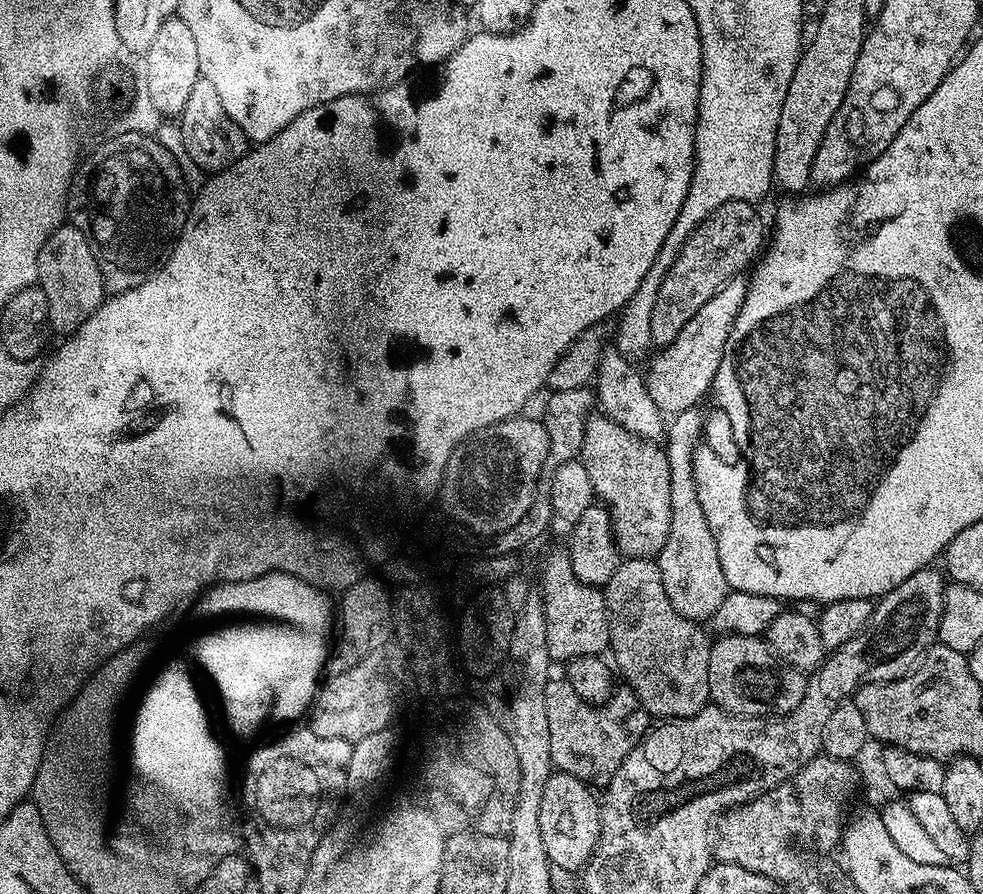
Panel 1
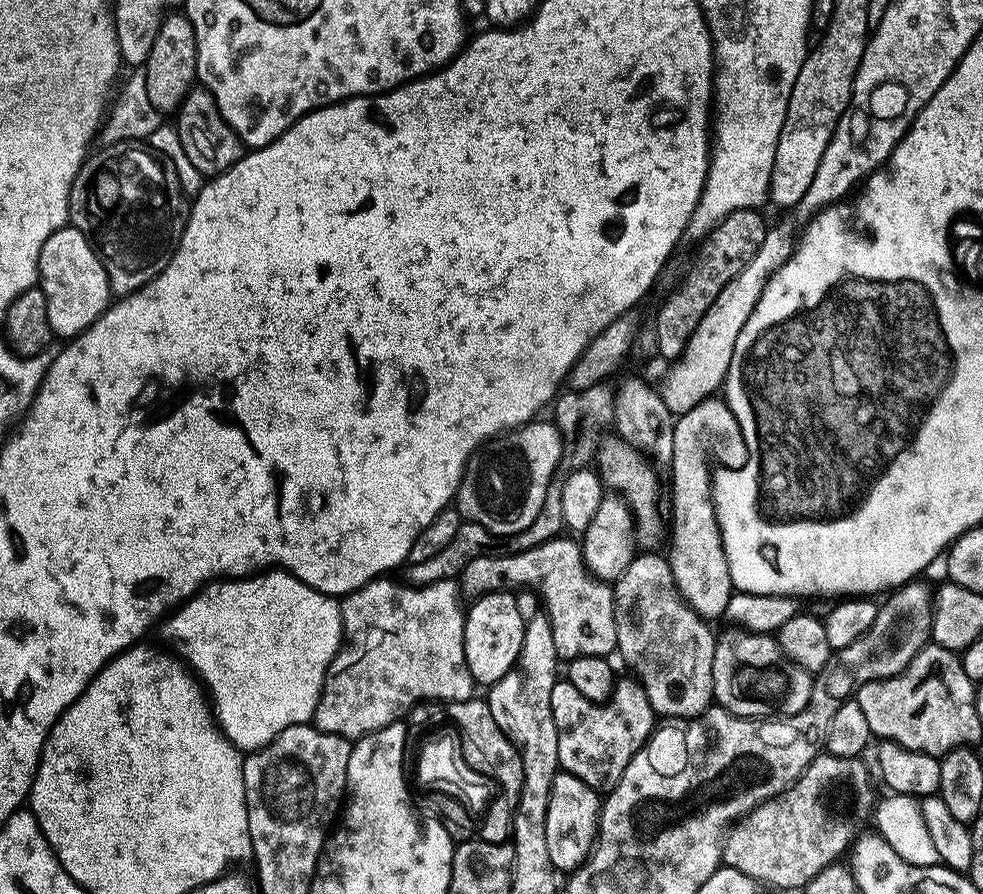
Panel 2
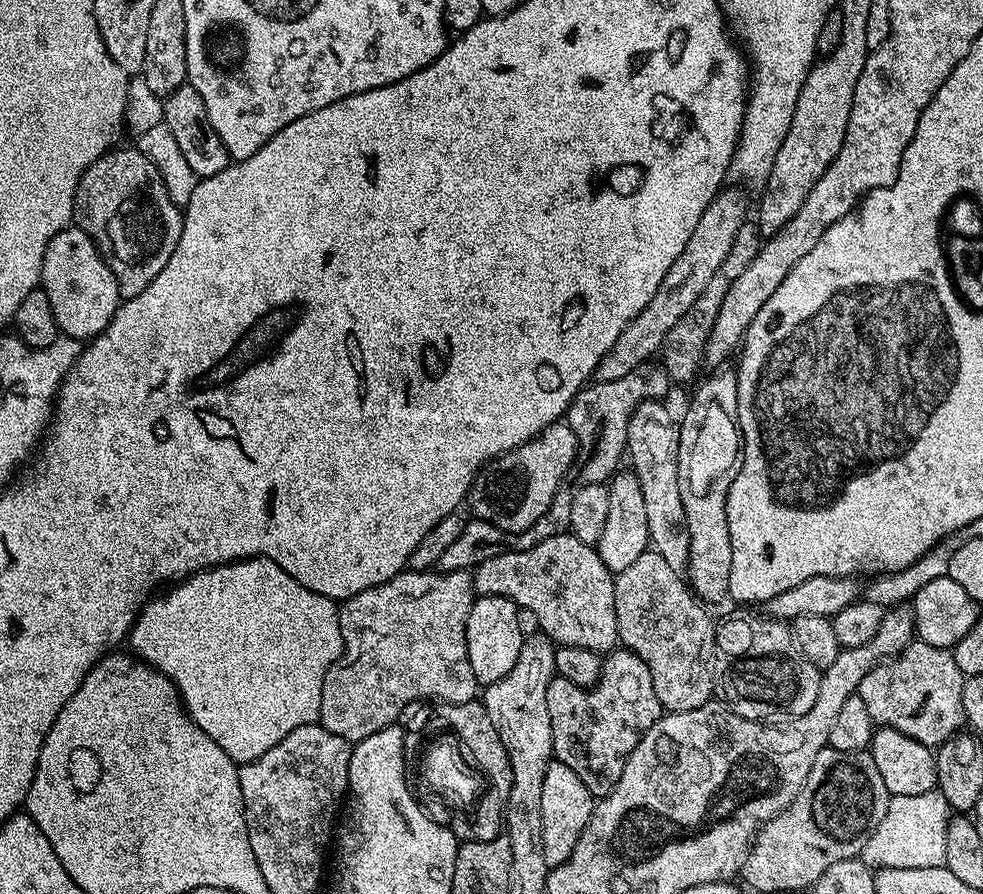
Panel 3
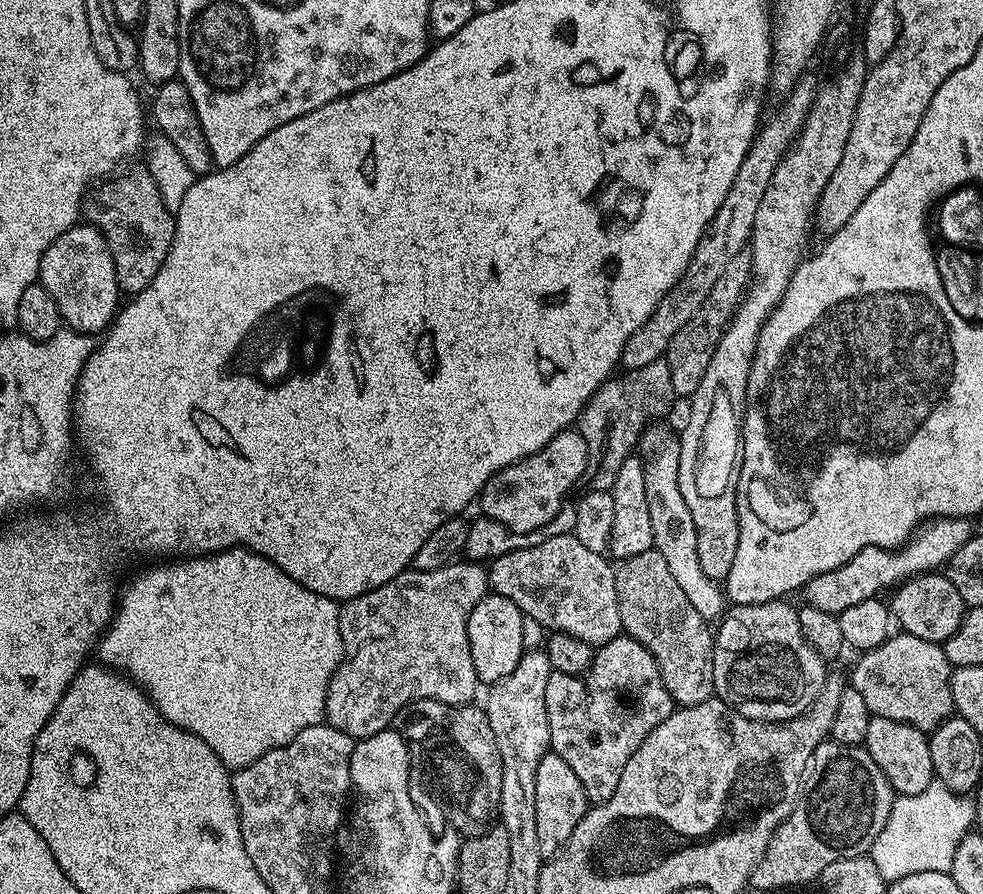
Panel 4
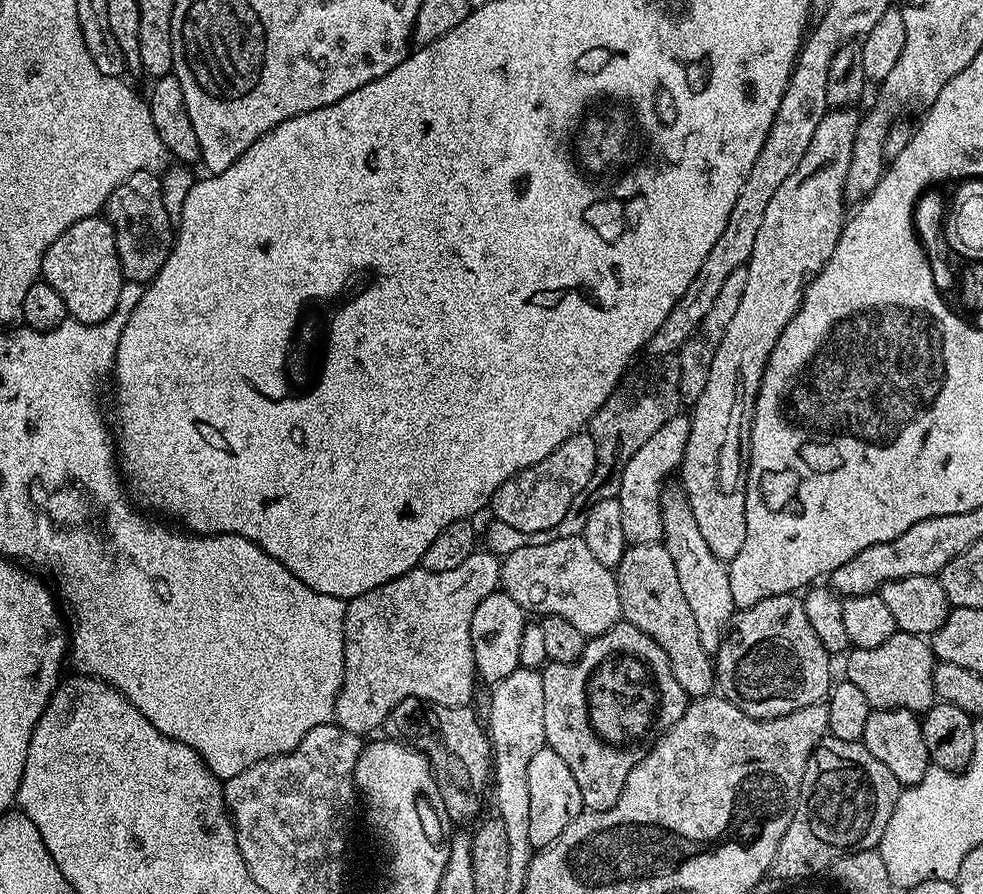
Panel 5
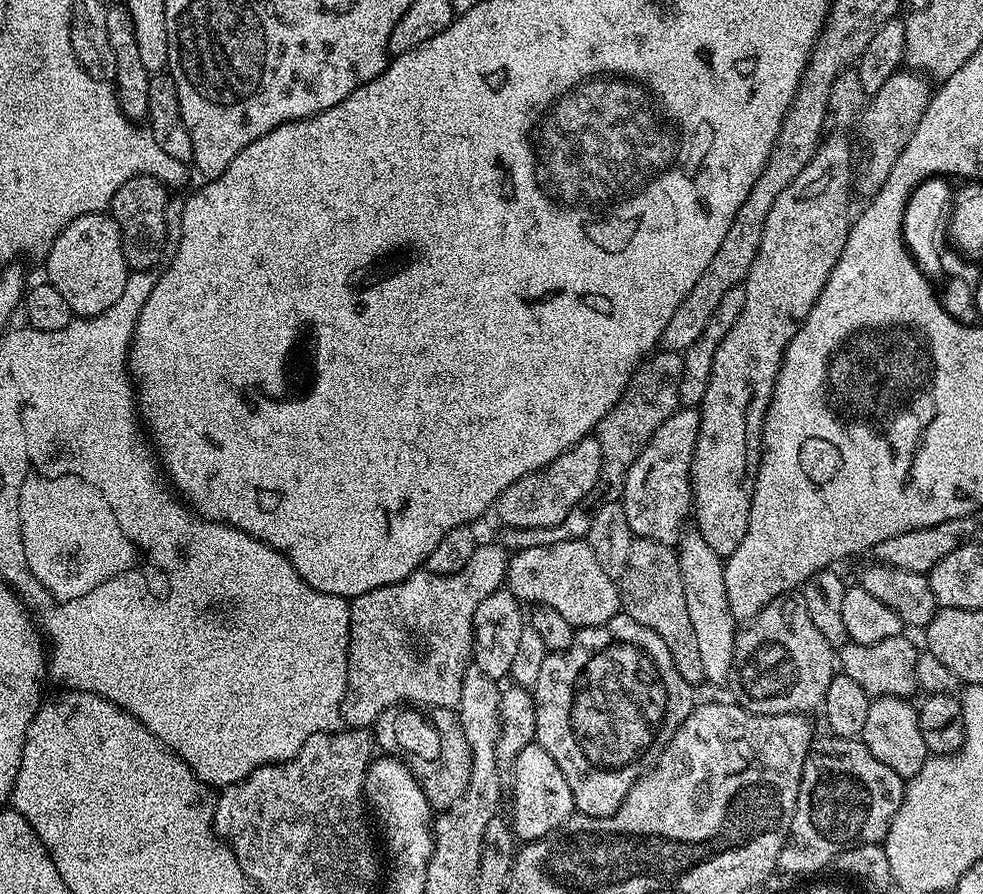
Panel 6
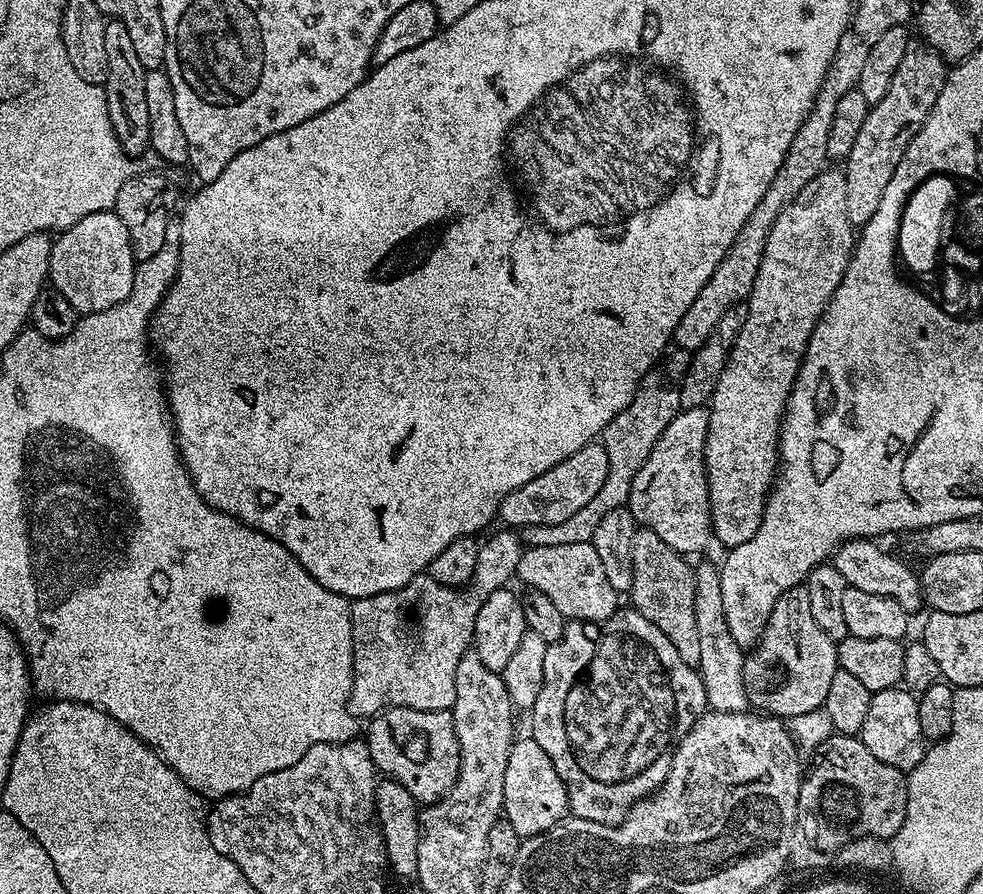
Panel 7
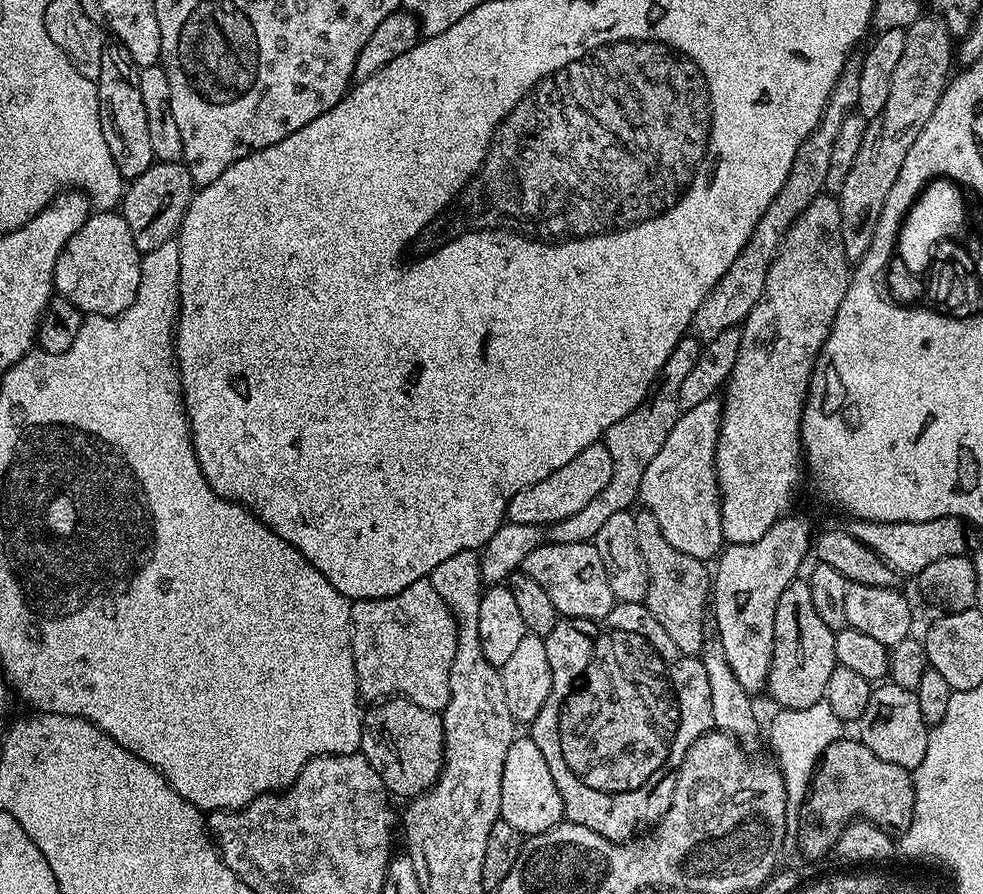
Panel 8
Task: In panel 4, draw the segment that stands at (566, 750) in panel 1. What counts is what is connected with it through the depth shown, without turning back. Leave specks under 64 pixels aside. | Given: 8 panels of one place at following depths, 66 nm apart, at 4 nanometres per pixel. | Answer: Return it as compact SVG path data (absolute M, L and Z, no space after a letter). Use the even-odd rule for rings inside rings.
M626 634L618 635L610 642L599 645L595 649L592 665L588 667L588 671L583 676L571 676L552 671L550 682L546 682L546 722L550 726L551 751L562 750L564 753L564 748L568 744L576 746L576 764L572 764L570 770L574 770L574 774L578 774L578 782L582 782L584 792L592 804L606 802L606 798L610 798L610 794L614 794L614 789L618 787L618 778L622 778L622 770L626 770L626 762L630 762L634 750L638 750L638 746L642 746L642 742L646 742L648 735L659 724L666 722L666 718L670 718L673 710L672 695L662 682L658 662L654 662L654 654L650 654L650 650L646 650L646 646L642 646L642 642L638 642ZM568 682L576 686L576 690L572 692L576 696L576 714L572 714L572 716L566 716Z

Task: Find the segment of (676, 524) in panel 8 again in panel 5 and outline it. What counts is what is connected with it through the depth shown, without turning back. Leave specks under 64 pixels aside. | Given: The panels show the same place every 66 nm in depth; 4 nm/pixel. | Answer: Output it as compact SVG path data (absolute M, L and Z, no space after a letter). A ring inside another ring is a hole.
M677 414L662 426L662 430L654 430L649 440L626 462L620 472L619 502L622 506L622 534L629 544L654 544L662 537L662 510L660 499L666 484L664 479L675 473L680 467L686 442L690 438L691 419L687 415Z

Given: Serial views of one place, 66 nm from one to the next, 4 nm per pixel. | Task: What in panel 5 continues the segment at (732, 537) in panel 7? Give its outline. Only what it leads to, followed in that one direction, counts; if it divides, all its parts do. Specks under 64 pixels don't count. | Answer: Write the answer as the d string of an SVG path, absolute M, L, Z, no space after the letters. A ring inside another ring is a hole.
M849 106L847 108L834 108L825 112L824 117L818 122L818 128L814 130L814 138L810 138L810 146L806 146L806 154L802 154L802 162L798 162L798 166L790 174L790 178L786 178L786 182L782 182L782 186L778 186L778 190L774 190L774 198L770 198L770 203L766 205L766 214L762 214L762 227L758 229L758 238L754 238L752 257L748 259L746 265L748 273L746 274L746 290L742 290L742 303L738 305L738 310L734 314L730 326L726 326L726 334L722 334L722 342L718 342L718 350L714 350L714 362L710 362L710 378L706 378L706 390L702 390L700 397L694 401L693 408L696 409L690 412L692 422L690 438L686 442L684 457L678 469L678 477L680 476L681 480L679 480L679 483L688 496L690 510L694 510L694 519L698 522L702 539L705 540L706 546L710 546L710 554L714 554L714 558L725 562L731 562L738 554L738 550L742 550L742 542L746 542L746 490L744 487L748 481L748 451L752 445L752 411L756 405L756 395L760 390L762 374L768 365L768 356L778 342L782 330L790 322L790 318L794 318L794 314L800 308L800 302L804 299L804 290L808 281L817 272L821 272L826 266L830 254L834 254L834 246L838 246L838 238L842 234L846 223L844 183L846 182L846 170L850 170L850 154L854 150L854 138L861 118L861 113L856 111L855 107Z

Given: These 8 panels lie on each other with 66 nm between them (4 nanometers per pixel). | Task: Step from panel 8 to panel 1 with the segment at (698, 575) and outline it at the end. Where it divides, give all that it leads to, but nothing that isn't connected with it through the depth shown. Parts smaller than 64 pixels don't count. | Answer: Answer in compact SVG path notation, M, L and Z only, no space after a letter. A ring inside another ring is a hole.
M652 558L625 559L618 567L616 567L614 578L610 578L610 582L606 586L606 599L608 602L610 619L612 621L610 652L611 655L616 655L616 660L614 659L615 667L618 669L619 675L621 677L624 675L625 678L628 679L629 686L636 691L637 698L641 700L637 701L642 705L644 711L651 714L653 717L664 716L660 718L687 718L690 716L697 716L697 714L706 707L710 700L708 694L708 675L710 674L710 650L712 649L712 644L710 643L710 639L708 640L707 634L700 629L703 627L701 627L697 621L687 620L687 618L683 616L683 614L670 602L670 598L666 594L664 579L660 573L659 563Z

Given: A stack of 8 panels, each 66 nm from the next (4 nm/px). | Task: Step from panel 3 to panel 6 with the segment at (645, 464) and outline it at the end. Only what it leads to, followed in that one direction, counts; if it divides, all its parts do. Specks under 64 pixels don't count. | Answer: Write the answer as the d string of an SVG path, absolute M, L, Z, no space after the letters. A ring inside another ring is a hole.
M688 530L681 535L678 551L678 566L682 570L682 594L686 594L686 610L690 613L690 623L694 625L694 635L698 641L698 651L702 657L704 680L712 684L729 683L734 662L734 642L738 631L738 622L730 614L730 602L726 598L726 574L724 560L710 546L706 546L706 538L702 538L695 530Z

